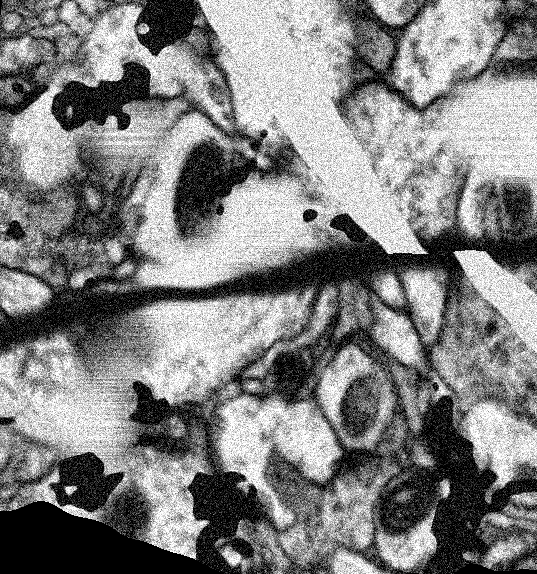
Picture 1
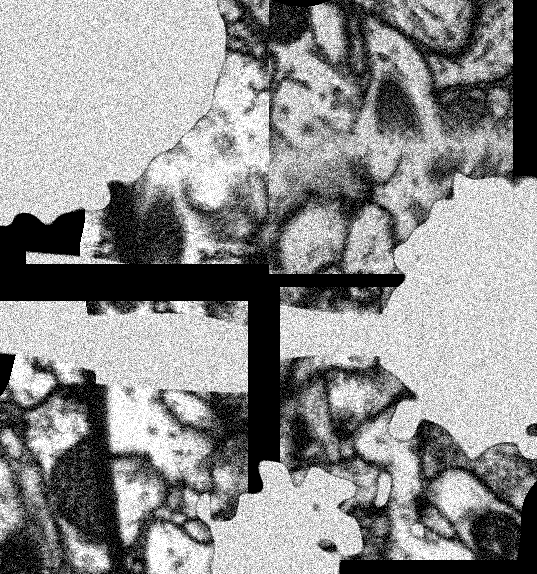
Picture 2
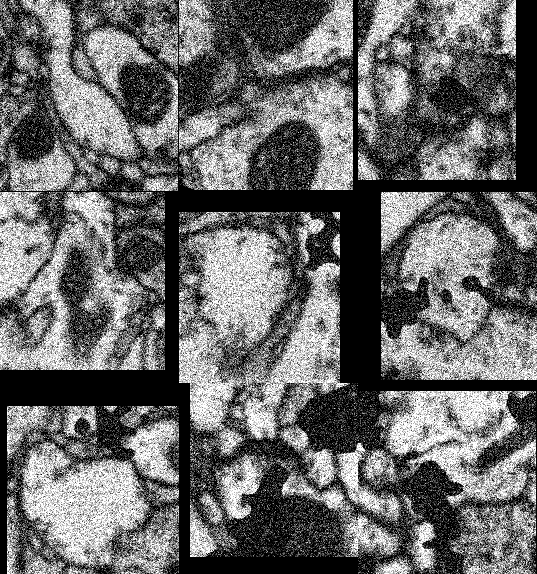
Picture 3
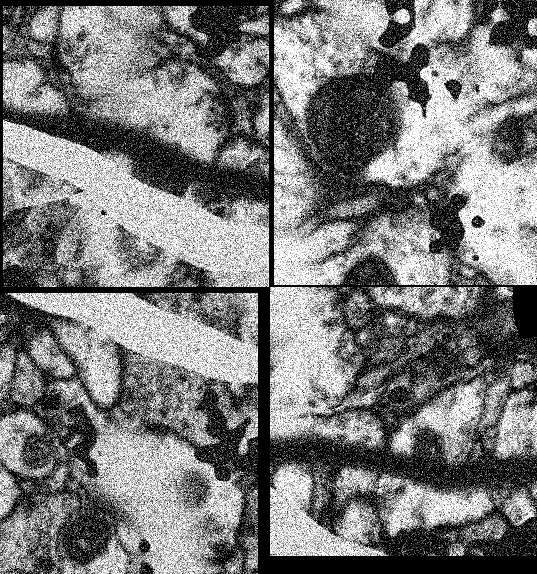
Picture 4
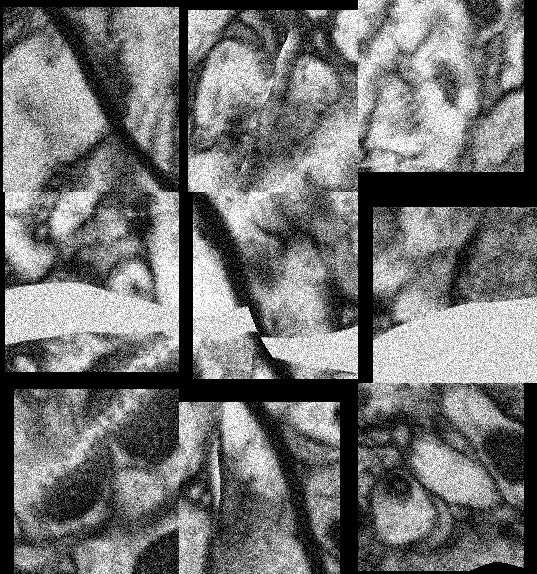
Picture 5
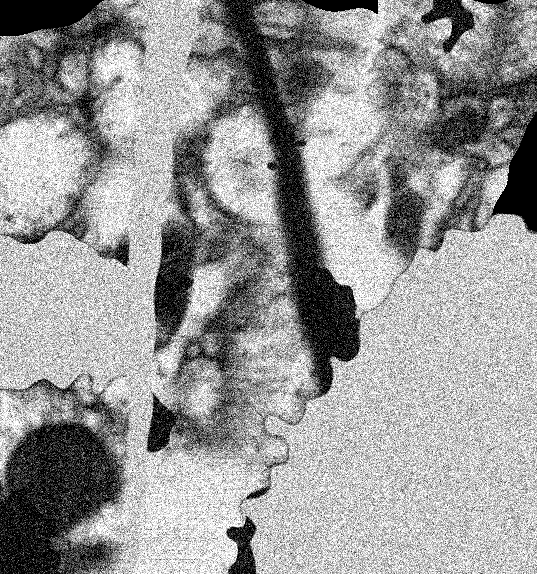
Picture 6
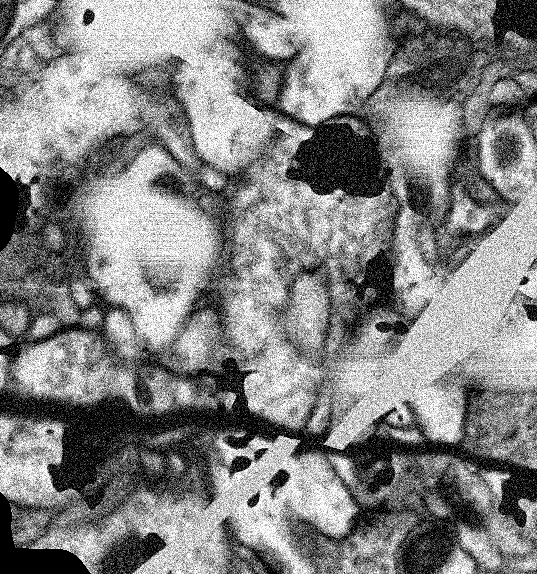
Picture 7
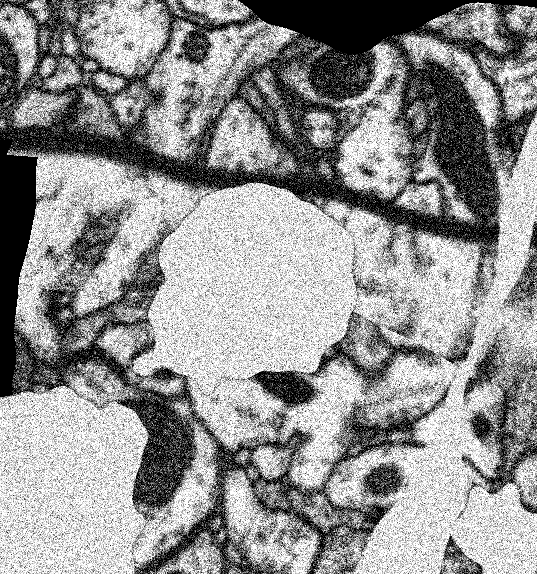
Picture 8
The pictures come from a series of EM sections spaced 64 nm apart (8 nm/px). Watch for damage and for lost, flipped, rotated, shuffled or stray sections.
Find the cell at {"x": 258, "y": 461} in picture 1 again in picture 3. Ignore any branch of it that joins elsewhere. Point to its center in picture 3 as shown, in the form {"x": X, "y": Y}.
{"x": 80, "y": 508}

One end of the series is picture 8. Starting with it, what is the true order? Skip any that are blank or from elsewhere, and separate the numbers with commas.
8, 5, 2, 3, 6, 4, 7, 1

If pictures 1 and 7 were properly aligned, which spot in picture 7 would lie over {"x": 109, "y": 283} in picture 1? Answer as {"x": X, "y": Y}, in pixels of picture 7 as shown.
{"x": 75, "y": 330}

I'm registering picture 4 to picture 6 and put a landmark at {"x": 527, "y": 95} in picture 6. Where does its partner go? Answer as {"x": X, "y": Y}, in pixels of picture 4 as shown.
{"x": 502, "y": 318}

